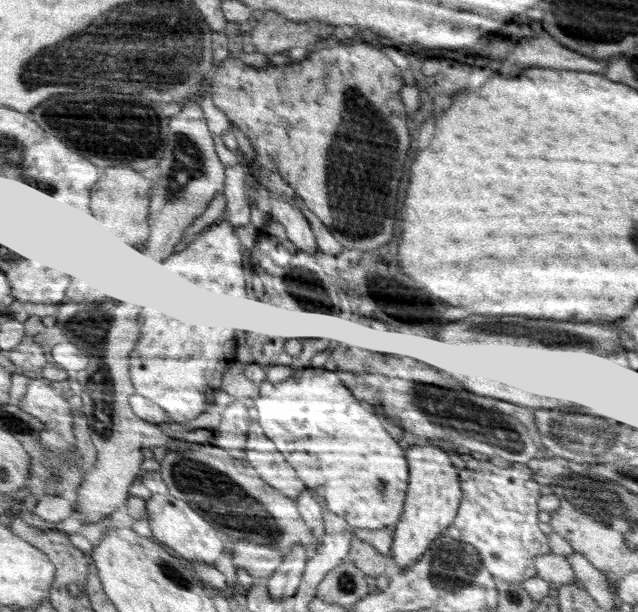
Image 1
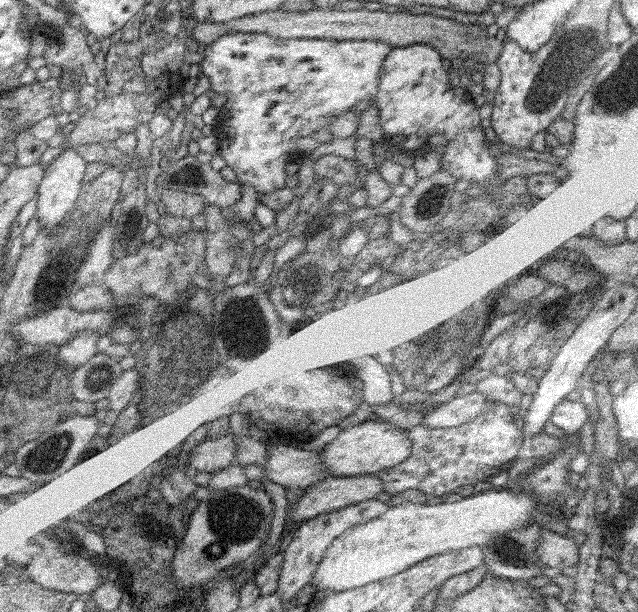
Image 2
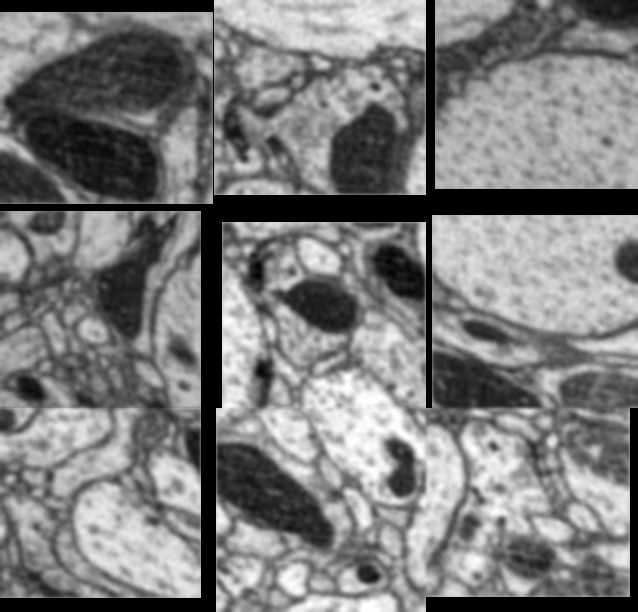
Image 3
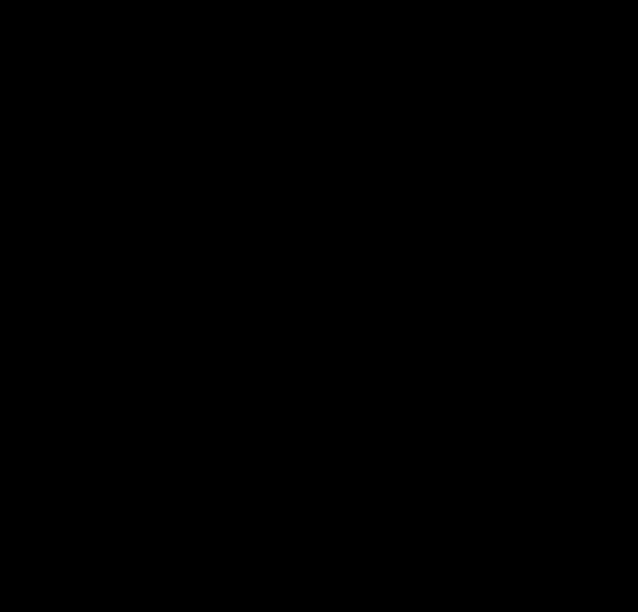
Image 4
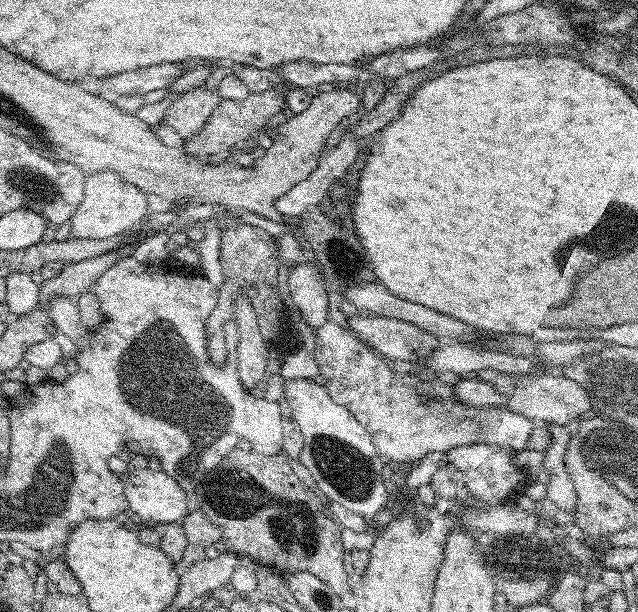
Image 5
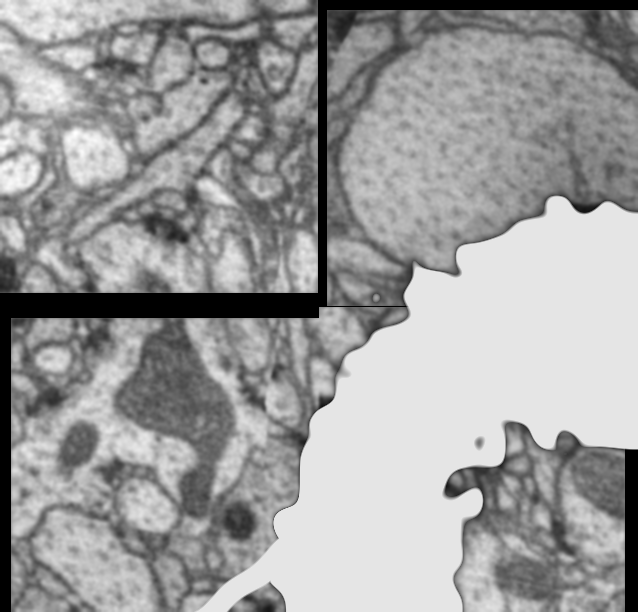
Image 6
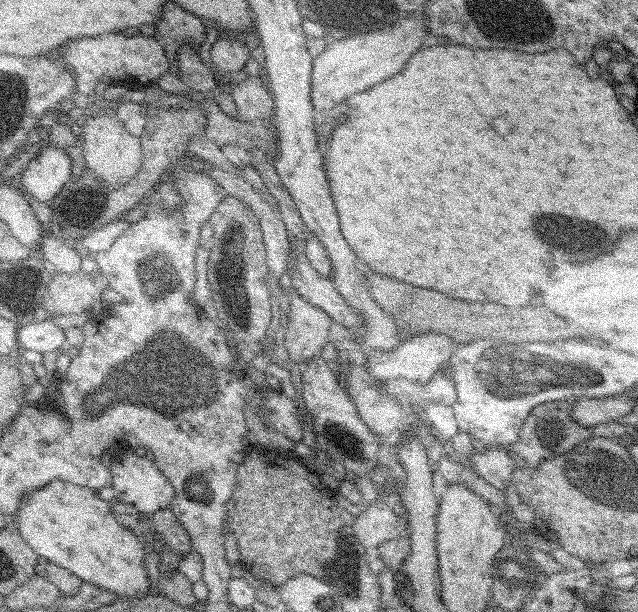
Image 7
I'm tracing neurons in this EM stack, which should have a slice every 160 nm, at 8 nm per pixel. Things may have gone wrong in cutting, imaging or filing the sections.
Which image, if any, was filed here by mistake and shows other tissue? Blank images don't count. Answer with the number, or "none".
2

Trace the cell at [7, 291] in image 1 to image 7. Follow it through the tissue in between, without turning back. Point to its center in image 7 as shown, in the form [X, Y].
[47, 175]

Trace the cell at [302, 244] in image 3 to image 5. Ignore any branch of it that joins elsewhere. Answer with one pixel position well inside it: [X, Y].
[308, 293]

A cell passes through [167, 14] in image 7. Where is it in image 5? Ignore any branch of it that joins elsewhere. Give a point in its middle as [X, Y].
[191, 112]

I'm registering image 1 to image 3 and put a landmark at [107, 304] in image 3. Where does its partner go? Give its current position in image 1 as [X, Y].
[76, 333]

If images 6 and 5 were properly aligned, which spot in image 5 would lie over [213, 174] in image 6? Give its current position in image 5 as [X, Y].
[226, 193]

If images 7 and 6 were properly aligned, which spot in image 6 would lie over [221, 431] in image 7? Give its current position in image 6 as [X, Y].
[222, 452]

